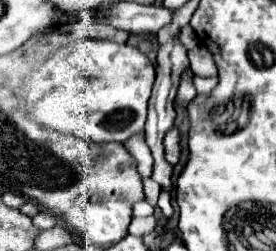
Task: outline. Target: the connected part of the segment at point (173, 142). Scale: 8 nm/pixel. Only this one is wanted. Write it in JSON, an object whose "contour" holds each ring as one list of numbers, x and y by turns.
{"contour":[[172,128,166,138,164,138,164,158,168,164,178,164,178,158,180,158,180,136,178,136,178,130]]}

